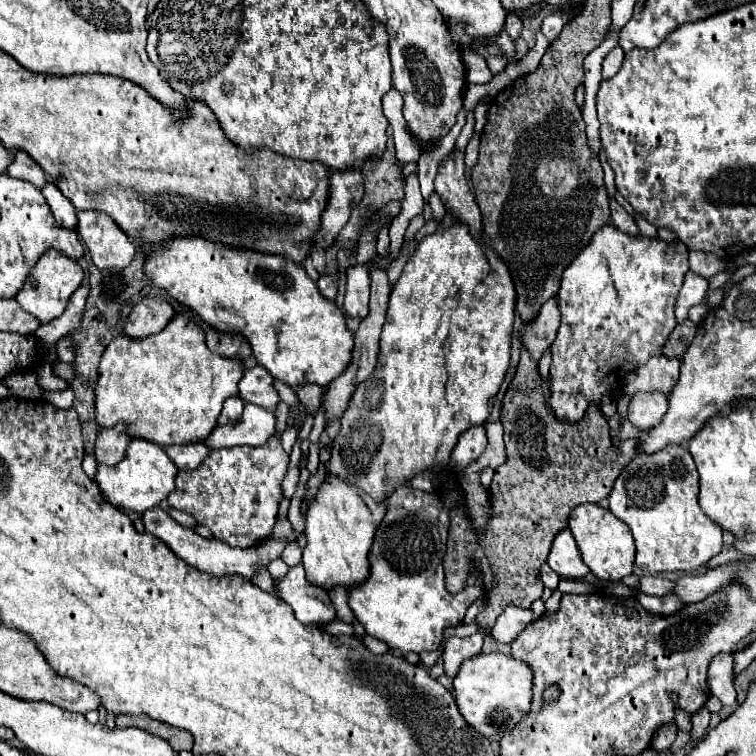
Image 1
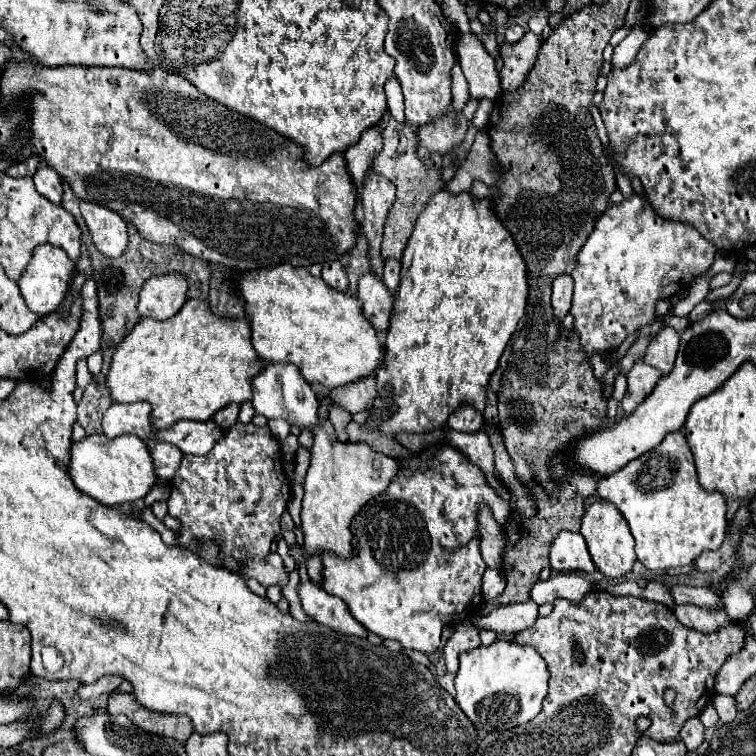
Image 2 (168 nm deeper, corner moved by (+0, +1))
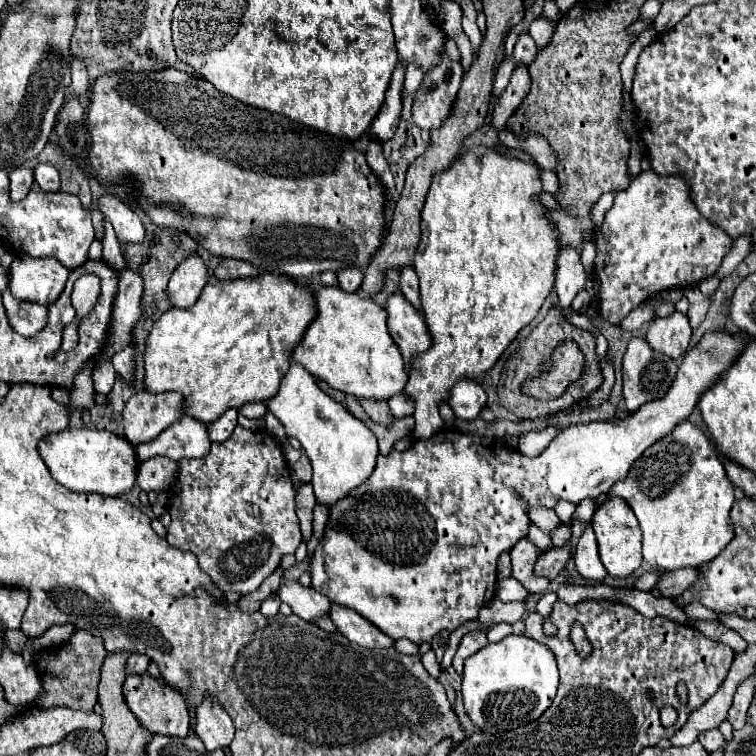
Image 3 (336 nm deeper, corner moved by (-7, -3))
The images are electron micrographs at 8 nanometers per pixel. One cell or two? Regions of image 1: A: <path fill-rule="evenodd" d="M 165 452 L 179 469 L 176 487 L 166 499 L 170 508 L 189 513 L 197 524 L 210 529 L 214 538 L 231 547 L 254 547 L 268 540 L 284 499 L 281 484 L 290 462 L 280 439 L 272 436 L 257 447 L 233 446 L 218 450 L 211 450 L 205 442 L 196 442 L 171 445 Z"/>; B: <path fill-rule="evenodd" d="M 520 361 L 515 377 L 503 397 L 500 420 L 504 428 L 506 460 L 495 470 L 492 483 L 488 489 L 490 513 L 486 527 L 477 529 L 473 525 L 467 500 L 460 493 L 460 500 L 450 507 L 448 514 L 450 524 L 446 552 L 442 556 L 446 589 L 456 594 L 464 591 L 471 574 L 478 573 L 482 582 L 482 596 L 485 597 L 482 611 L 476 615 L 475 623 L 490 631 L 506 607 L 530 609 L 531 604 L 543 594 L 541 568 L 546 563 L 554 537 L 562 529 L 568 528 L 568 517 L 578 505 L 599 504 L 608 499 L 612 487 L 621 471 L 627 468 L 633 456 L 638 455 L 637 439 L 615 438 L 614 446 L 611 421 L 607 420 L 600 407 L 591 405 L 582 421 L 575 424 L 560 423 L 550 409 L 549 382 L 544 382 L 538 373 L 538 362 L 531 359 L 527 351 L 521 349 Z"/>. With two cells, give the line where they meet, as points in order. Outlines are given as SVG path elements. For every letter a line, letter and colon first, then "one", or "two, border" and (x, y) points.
A: two, border (212, 450), (197, 467), (179, 471)
B: one

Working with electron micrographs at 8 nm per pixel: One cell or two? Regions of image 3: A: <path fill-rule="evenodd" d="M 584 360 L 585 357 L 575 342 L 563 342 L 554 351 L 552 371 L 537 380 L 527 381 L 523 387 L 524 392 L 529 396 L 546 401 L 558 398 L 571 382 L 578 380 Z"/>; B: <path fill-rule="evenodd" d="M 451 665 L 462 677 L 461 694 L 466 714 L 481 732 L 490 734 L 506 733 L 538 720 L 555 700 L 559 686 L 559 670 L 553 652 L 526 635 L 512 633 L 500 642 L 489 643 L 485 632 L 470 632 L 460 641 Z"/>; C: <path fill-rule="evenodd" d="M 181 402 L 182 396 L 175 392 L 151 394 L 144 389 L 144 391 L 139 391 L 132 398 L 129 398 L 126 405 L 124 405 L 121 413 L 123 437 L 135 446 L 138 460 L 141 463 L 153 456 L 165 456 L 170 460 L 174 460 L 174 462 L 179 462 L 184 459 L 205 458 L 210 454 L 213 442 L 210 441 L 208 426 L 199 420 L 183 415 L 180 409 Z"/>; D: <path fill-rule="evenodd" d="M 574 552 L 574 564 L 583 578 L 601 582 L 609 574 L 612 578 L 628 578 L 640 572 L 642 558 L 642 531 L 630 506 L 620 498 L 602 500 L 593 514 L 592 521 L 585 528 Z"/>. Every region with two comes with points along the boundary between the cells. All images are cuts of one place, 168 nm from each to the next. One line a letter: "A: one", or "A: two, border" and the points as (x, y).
A: one
B: two, border (489, 643), (472, 653), (464, 661), (462, 674)
C: two, border (183, 417), (176, 419), (155, 437), (135, 446)
D: two, border (590, 524), (596, 541), (599, 559), (607, 573)

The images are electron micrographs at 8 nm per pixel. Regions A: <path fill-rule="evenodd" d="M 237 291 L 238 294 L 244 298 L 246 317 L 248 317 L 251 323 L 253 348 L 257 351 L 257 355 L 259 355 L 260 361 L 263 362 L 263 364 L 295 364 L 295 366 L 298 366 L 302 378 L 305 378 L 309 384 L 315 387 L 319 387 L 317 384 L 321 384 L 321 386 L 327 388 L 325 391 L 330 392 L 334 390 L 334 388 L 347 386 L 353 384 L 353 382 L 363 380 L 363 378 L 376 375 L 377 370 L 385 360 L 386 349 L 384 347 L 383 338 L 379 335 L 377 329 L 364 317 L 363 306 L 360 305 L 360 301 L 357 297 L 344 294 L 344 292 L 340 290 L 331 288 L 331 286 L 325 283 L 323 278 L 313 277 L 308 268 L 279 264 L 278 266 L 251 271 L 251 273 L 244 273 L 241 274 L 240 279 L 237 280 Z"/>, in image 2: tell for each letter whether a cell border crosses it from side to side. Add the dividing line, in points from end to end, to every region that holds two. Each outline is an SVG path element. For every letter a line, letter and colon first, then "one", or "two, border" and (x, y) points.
A: one

